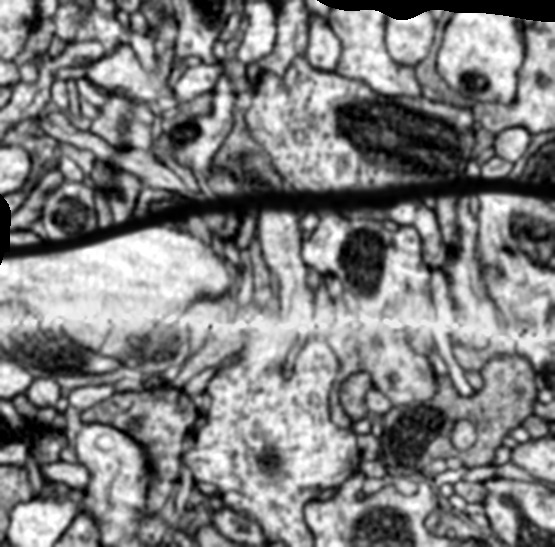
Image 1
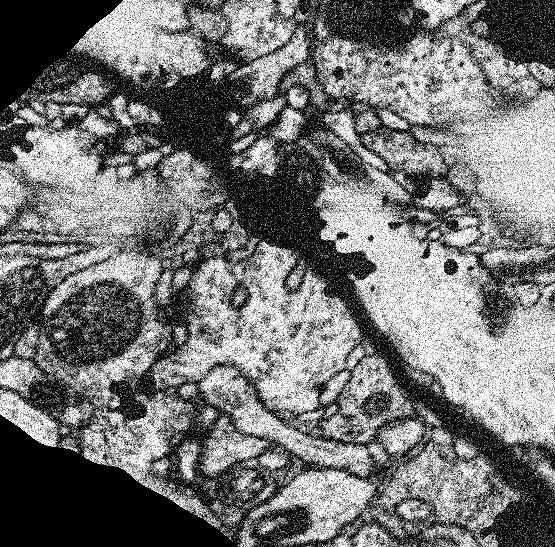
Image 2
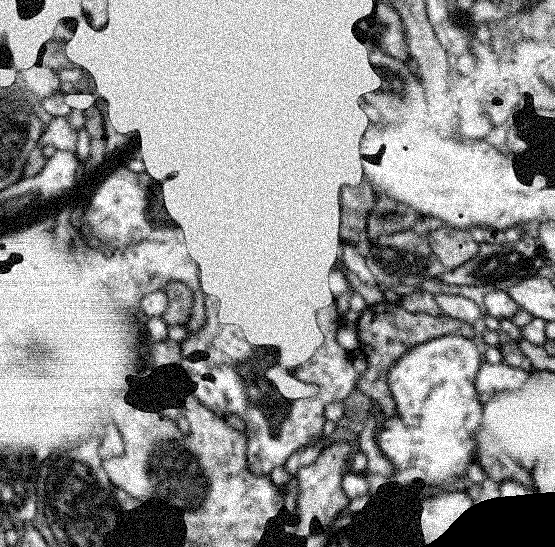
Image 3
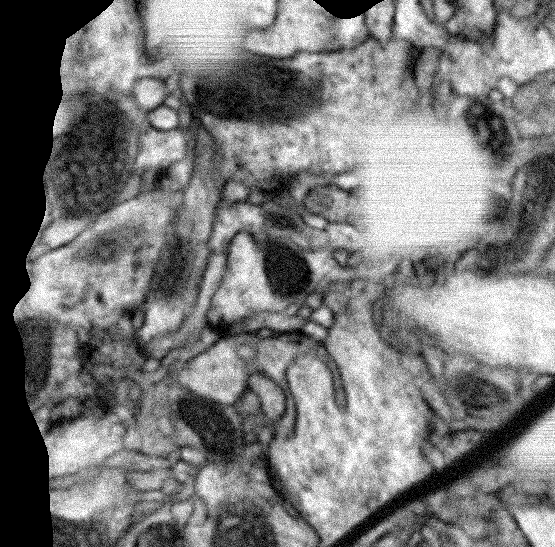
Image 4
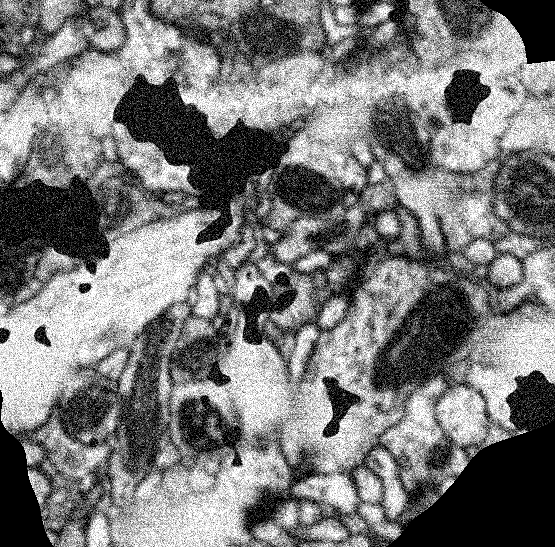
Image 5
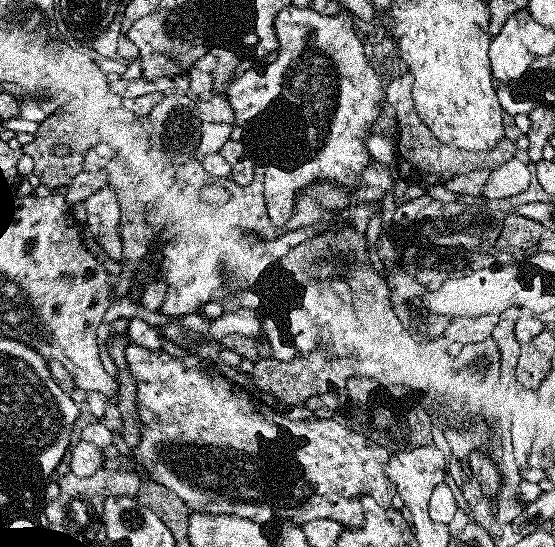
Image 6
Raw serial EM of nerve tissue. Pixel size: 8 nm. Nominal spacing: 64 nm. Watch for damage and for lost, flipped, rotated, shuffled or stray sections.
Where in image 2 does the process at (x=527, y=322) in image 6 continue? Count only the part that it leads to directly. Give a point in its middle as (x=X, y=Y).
(x=529, y=294)

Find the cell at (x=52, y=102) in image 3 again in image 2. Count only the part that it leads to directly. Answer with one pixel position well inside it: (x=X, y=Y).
(x=288, y=0)

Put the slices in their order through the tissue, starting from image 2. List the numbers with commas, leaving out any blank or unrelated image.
2, 5, 4, 1, 3, 6

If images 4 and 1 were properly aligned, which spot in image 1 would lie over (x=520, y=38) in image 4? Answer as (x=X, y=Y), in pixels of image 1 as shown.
(x=148, y=58)

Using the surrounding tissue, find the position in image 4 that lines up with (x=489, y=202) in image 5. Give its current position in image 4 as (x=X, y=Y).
(x=133, y=163)

